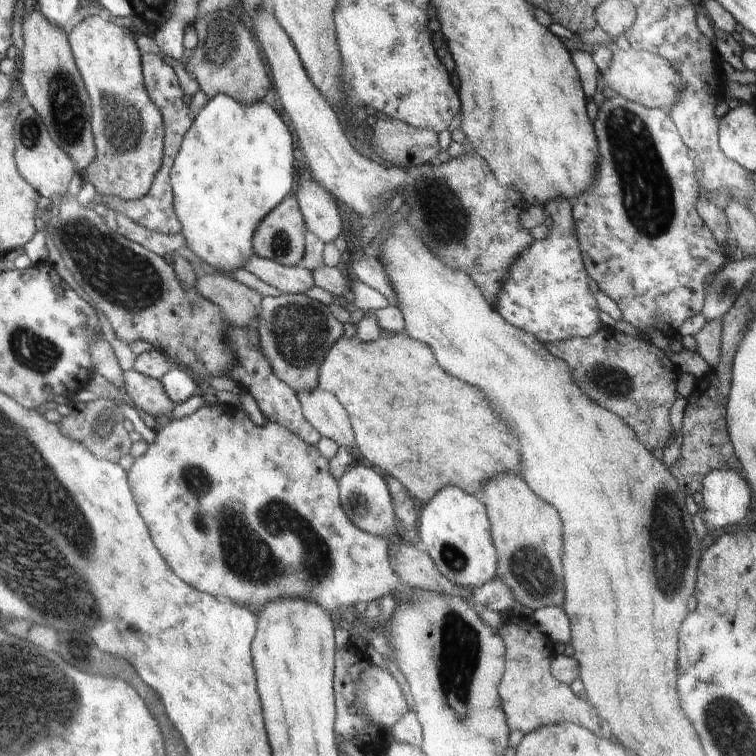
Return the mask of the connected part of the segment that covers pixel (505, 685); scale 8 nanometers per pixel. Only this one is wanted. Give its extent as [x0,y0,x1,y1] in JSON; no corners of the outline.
[498,618,612,738]

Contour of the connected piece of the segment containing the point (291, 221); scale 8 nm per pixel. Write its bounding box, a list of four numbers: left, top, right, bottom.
[252,198,305,267]

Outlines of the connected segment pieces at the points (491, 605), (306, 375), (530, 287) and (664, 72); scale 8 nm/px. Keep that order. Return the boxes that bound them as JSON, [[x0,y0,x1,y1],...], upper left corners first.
[[468,579,516,612],[257,293,344,394],[494,199,601,342],[600,46,687,114]]

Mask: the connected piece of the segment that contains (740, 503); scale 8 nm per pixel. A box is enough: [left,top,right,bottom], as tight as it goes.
[702,469,750,530]

